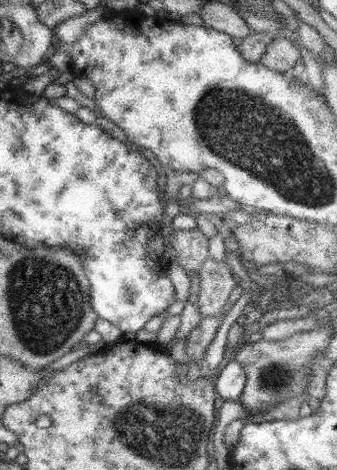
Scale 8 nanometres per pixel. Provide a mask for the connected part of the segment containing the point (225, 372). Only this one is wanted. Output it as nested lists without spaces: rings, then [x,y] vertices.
[[[235,359],[226,360],[214,375],[215,391],[226,401],[238,401],[247,380],[244,368]]]

